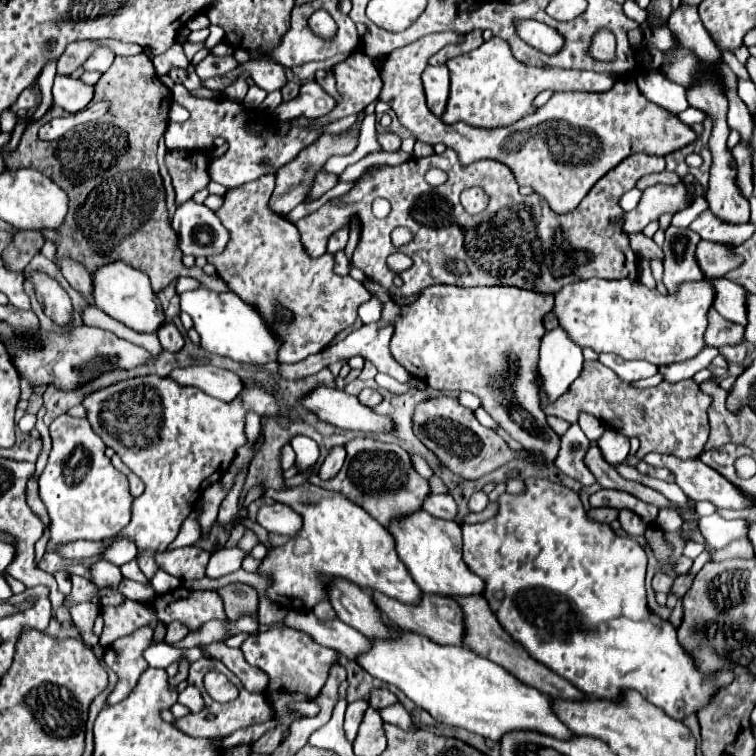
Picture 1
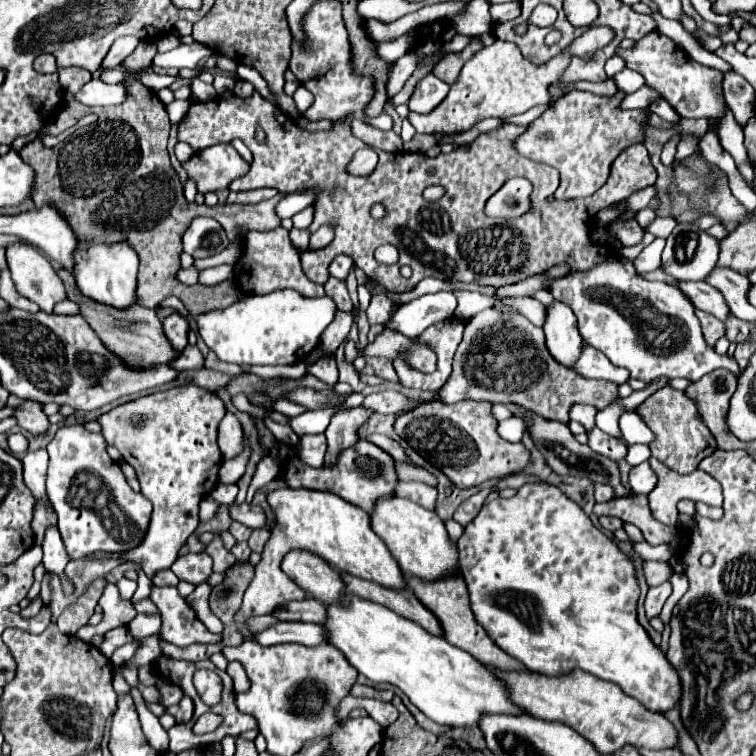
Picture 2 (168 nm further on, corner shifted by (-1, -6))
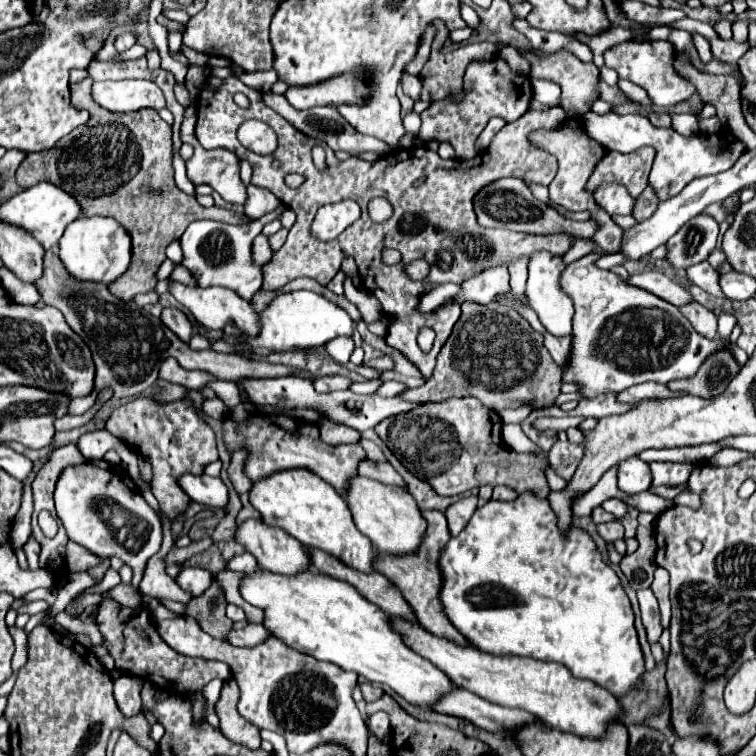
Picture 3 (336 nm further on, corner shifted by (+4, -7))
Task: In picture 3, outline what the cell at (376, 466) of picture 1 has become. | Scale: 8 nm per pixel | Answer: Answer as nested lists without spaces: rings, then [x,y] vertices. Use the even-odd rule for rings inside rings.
[[[255,412],[255,416],[251,416],[251,420],[245,426],[241,426],[239,430],[235,430],[235,424],[227,418],[223,424],[223,430],[225,430],[223,432],[225,444],[231,452],[235,452],[241,446],[249,450],[249,458],[245,462],[245,474],[253,482],[263,480],[263,478],[271,476],[273,472],[291,470],[291,468],[305,468],[305,470],[317,474],[327,484],[331,484],[337,490],[337,494],[345,496],[349,482],[357,476],[359,462],[367,460],[367,452],[363,450],[361,444],[329,446],[329,444],[321,442],[315,424],[307,424],[303,420],[287,418],[281,414],[279,416],[277,414],[263,416],[263,414]]]

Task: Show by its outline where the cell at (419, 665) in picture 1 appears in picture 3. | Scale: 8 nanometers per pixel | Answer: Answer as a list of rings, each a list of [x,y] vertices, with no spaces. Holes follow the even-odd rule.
[[[249,552],[229,560],[227,568],[237,570],[237,572],[247,572],[247,575],[252,576],[246,577],[242,581],[241,596],[249,604],[265,610],[263,624],[273,632],[275,638],[281,638],[291,648],[305,652],[309,656],[315,656],[317,660],[333,662],[333,664],[341,666],[343,670],[357,672],[359,676],[367,678],[369,682],[387,684],[413,706],[433,708],[441,696],[449,694],[455,688],[451,684],[451,680],[447,678],[447,674],[443,670],[435,668],[435,664],[431,664],[427,658],[423,658],[421,654],[411,650],[403,642],[403,636],[397,630],[393,630],[389,616],[385,612],[381,612],[381,608],[377,608],[375,604],[365,600],[351,584],[345,584],[343,580],[333,580],[331,576],[321,576],[317,572],[305,572],[305,574],[297,574],[297,576],[281,576],[268,572],[268,577],[254,577],[260,572],[260,567],[255,562],[255,556]]]

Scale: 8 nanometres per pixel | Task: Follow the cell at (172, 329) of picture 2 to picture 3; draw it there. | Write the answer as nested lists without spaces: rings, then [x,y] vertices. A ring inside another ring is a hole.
[[[165,308],[163,314],[161,314],[161,322],[163,322],[171,332],[175,332],[175,334],[179,336],[179,340],[183,340],[183,342],[189,342],[189,338],[193,336],[193,326],[191,326],[191,322],[189,322],[187,316],[185,316],[181,310],[177,310],[177,308]]]

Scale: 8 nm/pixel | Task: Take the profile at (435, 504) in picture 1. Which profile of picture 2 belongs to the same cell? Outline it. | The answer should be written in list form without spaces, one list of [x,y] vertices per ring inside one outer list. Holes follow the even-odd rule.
[[[398,481],[394,493],[398,497],[406,497],[410,501],[416,501],[426,509],[434,509],[438,491],[426,483],[420,483],[420,481]]]

